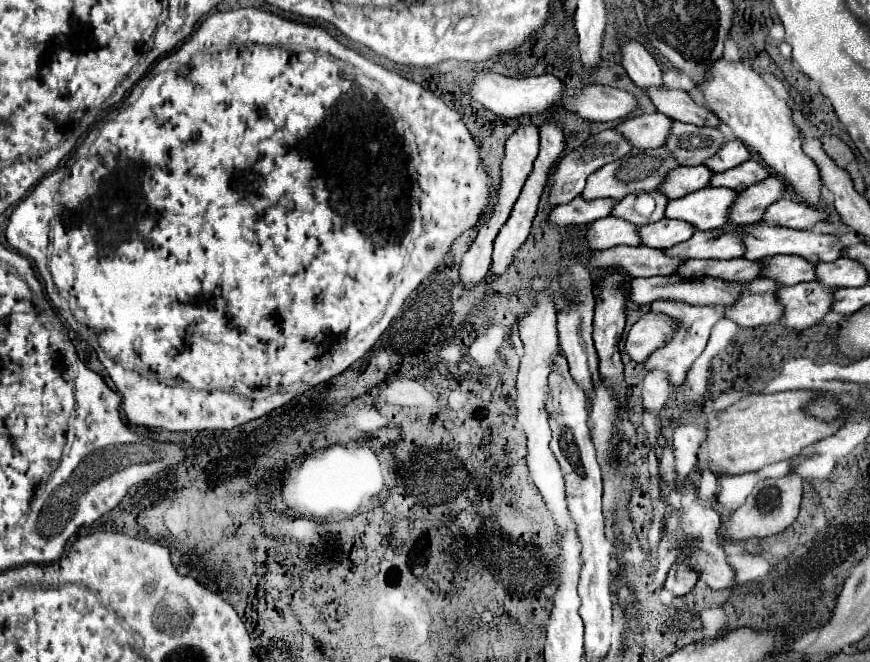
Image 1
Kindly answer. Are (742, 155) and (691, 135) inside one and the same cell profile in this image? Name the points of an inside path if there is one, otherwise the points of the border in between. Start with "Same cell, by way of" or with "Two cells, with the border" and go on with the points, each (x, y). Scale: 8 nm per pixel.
Two cells, with the border (703, 164), (706, 158), (711, 158), (714, 154), (716, 154), (716, 152), (725, 144), (725, 141)

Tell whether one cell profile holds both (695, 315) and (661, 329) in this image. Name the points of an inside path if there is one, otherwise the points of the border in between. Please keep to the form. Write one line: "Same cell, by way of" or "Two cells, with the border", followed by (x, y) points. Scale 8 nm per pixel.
Two cells, with the border (658, 349), (673, 336), (673, 331), (677, 330), (677, 324), (676, 321), (673, 321), (672, 318), (665, 314), (652, 312)

